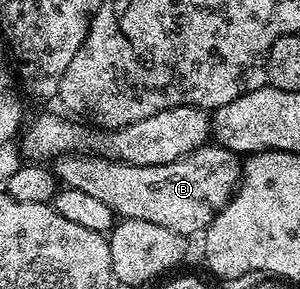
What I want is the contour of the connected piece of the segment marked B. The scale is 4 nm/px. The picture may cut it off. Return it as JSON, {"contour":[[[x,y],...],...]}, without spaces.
{"contour":[[[218,144],[198,146],[193,152],[173,160],[173,164],[156,166],[134,166],[128,162],[112,162],[109,158],[100,158],[90,152],[61,154],[54,159],[53,171],[56,179],[64,187],[86,192],[94,199],[101,200],[101,203],[107,204],[113,214],[120,219],[149,220],[149,224],[161,224],[161,228],[169,228],[184,236],[192,236],[191,234],[195,233],[198,235],[206,231],[211,221],[226,208],[227,202],[239,189],[239,179],[243,177],[240,155]]]}

